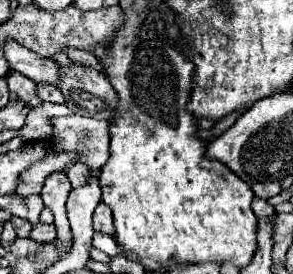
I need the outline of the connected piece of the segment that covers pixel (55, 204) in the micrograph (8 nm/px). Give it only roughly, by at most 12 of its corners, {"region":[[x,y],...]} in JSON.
{"region":[[56,171],[40,193],[54,213],[58,245],[72,245],[70,223],[66,217],[66,197],[70,181]]}

